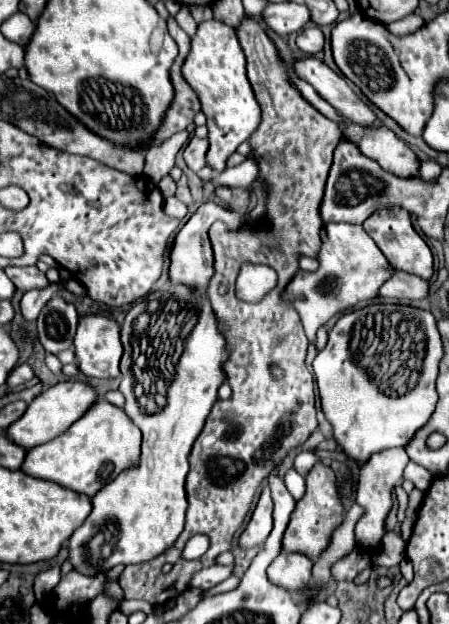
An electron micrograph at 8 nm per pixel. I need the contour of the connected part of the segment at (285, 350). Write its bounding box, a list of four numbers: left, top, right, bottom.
[121,18,343,606]

